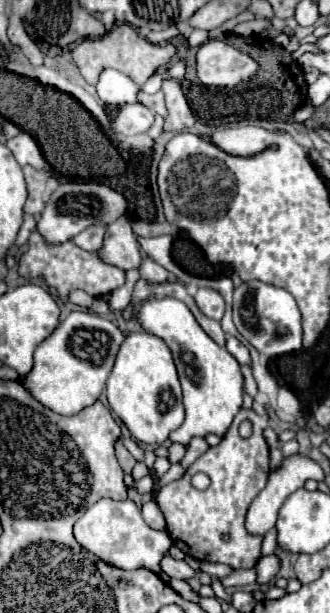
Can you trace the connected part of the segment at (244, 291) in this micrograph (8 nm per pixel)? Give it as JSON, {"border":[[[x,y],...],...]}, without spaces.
{"border":[[[259,280],[237,286],[233,292],[233,324],[259,354],[273,358],[301,350],[301,314],[295,298],[283,288],[269,286]]]}

